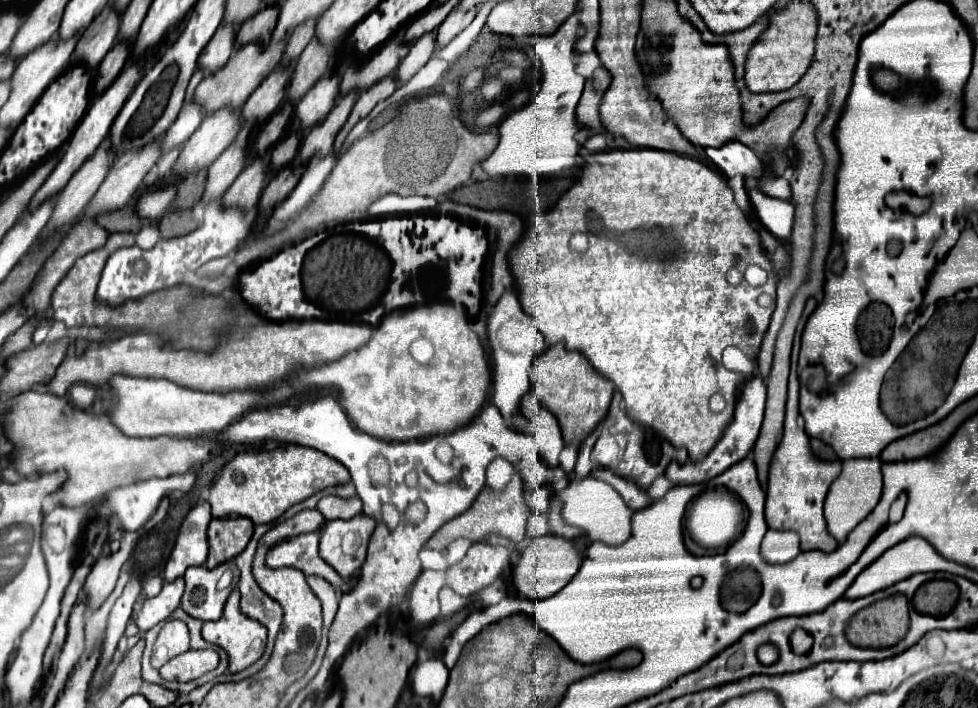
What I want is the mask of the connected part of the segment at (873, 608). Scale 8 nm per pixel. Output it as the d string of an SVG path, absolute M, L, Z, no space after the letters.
M897 593L857 611L845 627L845 637L855 647L883 649L899 643L907 631L909 601Z

